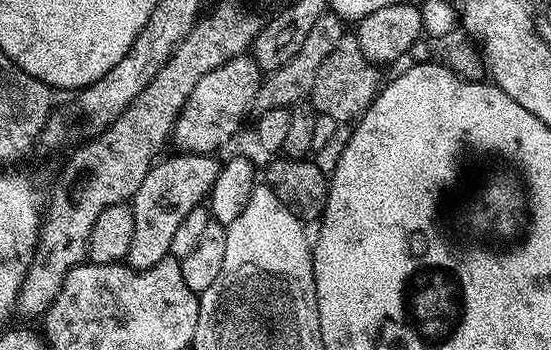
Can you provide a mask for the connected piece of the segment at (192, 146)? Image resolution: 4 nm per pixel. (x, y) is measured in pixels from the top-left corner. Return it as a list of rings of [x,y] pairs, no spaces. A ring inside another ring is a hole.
[[[241,56],[226,60],[214,72],[206,72],[202,80],[198,80],[198,85],[194,87],[194,92],[190,92],[190,100],[181,108],[178,120],[172,129],[171,141],[176,142],[175,149],[180,152],[190,154],[211,154],[215,155],[216,150],[220,150],[236,133],[240,130],[240,125],[244,122],[244,117],[250,114],[252,105],[256,99],[256,93],[262,81],[262,71],[260,66],[251,56]]]

